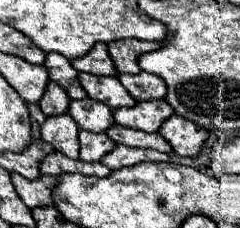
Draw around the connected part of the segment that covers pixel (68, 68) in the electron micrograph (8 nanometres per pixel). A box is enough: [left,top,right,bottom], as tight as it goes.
[44,53,86,99]

